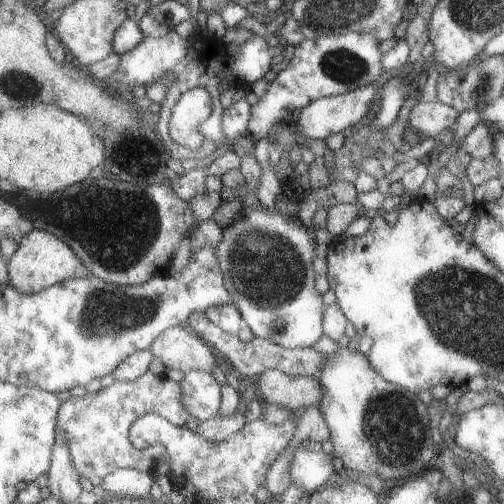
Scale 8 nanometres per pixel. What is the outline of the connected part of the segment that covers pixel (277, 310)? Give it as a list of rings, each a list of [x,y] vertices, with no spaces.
[[[286,206],[278,210],[260,207],[260,210],[240,210],[233,222],[224,228],[221,242],[215,245],[225,286],[237,310],[242,312],[245,325],[255,337],[271,340],[289,349],[315,346],[323,336],[323,316],[327,307],[323,304],[323,295],[315,288],[315,238],[311,237],[302,222],[288,213]]]

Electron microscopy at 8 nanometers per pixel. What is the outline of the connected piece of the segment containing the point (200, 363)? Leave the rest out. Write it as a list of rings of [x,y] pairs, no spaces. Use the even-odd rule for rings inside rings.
[[[187,325],[167,328],[163,334],[157,336],[157,340],[153,341],[150,349],[154,356],[160,358],[165,367],[180,370],[183,373],[193,369],[205,370],[210,373],[215,372],[217,368],[223,369],[220,363],[221,361],[217,358],[213,346],[207,344],[200,335],[191,330]]]

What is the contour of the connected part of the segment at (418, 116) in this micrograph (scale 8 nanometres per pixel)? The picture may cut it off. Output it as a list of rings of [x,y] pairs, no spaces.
[[[418,99],[418,104],[410,110],[408,126],[419,130],[423,138],[429,138],[443,130],[452,129],[460,114],[458,109],[448,104]]]

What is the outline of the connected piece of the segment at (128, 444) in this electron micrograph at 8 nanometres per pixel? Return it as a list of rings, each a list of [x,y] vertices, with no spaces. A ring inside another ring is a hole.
[[[147,371],[137,380],[115,380],[112,385],[94,393],[77,391],[73,398],[62,403],[56,428],[67,432],[77,472],[95,487],[101,487],[107,476],[119,468],[140,468],[148,462],[146,452],[133,446],[130,430],[137,419],[151,413],[165,417],[178,427],[183,427],[191,418],[183,406],[181,382],[170,380],[165,372],[153,374]]]

